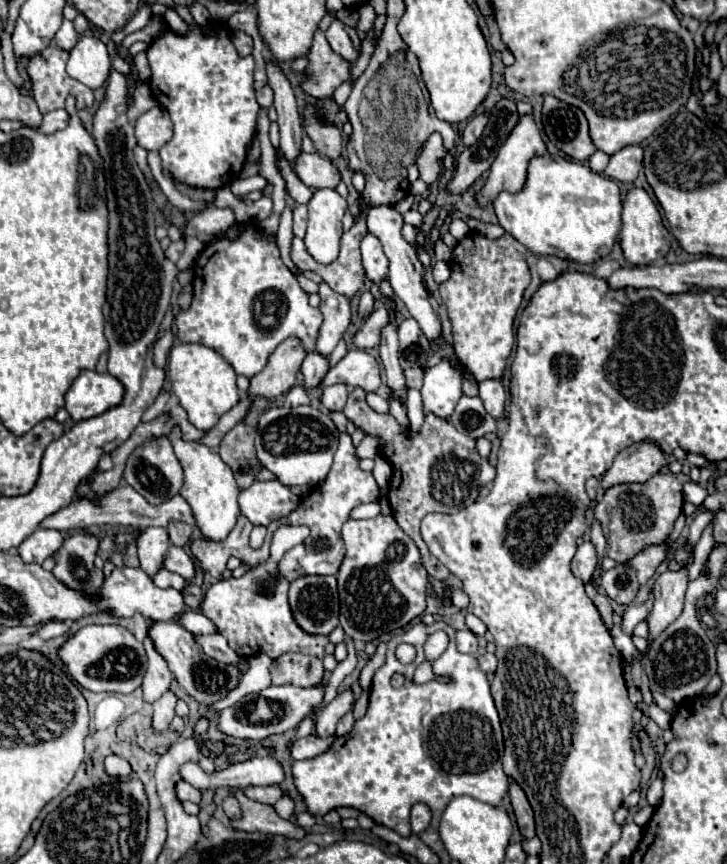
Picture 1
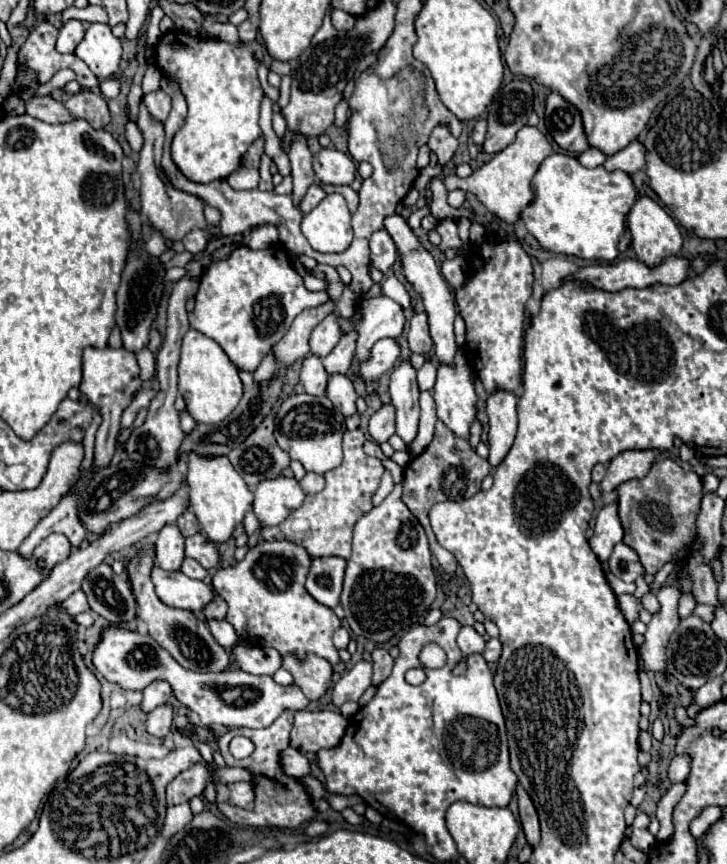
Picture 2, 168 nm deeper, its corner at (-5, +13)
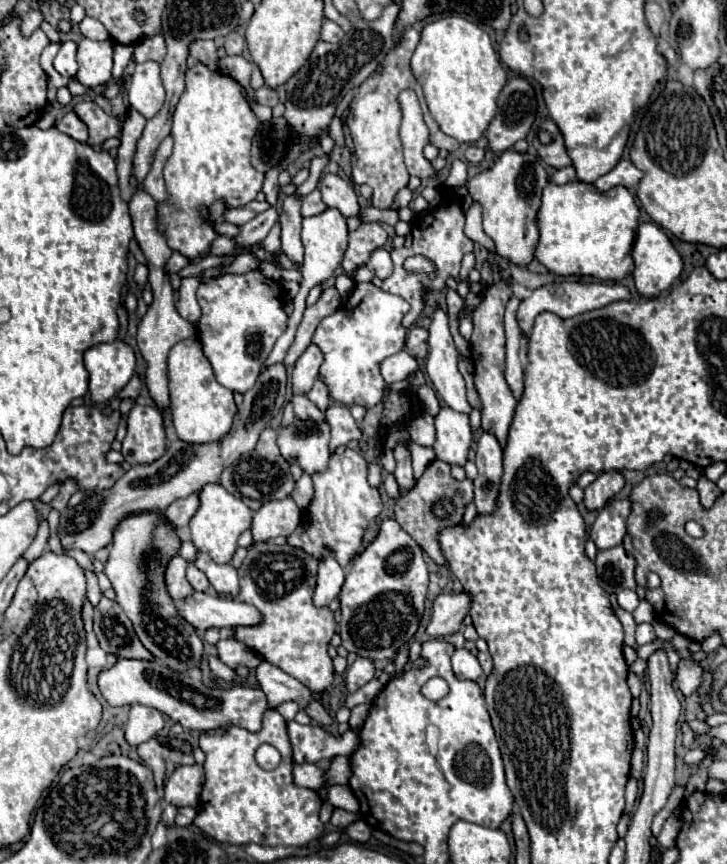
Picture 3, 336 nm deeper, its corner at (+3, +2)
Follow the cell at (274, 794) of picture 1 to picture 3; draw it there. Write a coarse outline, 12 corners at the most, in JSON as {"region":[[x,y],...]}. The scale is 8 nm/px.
{"region":[[199,764],[179,766],[165,780],[165,802],[195,808],[205,776]]}

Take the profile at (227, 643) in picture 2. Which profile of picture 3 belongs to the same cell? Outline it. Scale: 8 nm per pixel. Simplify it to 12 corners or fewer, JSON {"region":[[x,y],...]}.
{"region":[[235,638],[215,644],[219,660],[253,670],[261,658]]}

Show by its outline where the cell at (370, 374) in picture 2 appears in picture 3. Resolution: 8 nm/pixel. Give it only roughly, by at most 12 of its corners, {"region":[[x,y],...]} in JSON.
{"region":[[401,350],[381,362],[385,382],[399,382],[417,360]]}

